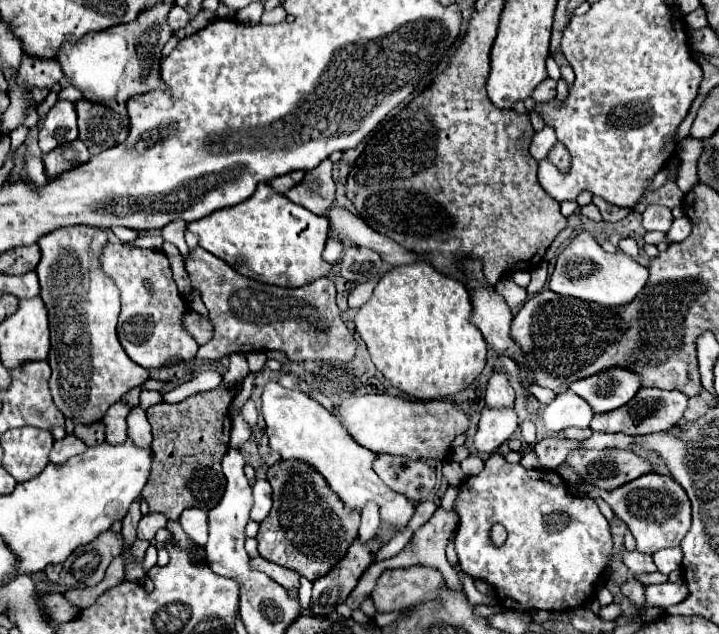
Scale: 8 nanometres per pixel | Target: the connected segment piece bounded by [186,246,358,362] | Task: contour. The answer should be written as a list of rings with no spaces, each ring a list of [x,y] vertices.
[[[196,248],[190,252],[186,260],[186,272],[190,274],[192,286],[202,294],[202,302],[206,304],[210,312],[210,320],[214,324],[214,338],[200,346],[196,358],[200,360],[220,360],[222,356],[234,354],[234,352],[266,352],[266,350],[280,350],[290,360],[304,362],[304,360],[322,360],[322,362],[348,362],[356,356],[358,342],[354,334],[346,328],[340,310],[336,306],[336,288],[330,278],[318,278],[312,284],[300,286],[300,288],[280,288],[262,284],[256,280],[250,280],[236,270],[232,270],[224,260],[212,256],[204,248]]]

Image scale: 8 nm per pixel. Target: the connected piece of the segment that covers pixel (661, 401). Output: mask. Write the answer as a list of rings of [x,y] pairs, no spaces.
[[[642,388],[638,394],[626,404],[620,406],[618,410],[610,410],[610,414],[596,414],[592,420],[592,430],[600,432],[624,432],[628,436],[644,436],[644,434],[654,434],[654,432],[664,432],[670,430],[678,424],[682,414],[688,408],[688,396],[678,392],[678,390],[660,390],[660,388]]]

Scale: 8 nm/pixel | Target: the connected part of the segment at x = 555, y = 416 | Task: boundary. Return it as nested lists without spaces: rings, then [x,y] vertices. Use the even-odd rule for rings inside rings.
[[[566,390],[564,394],[558,394],[542,412],[540,420],[544,428],[550,434],[558,434],[566,428],[588,428],[594,412],[582,398],[578,398],[574,392]]]

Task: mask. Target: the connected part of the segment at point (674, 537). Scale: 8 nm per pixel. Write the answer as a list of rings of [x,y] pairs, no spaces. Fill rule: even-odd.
[[[652,472],[652,474],[636,478],[634,482],[628,482],[626,486],[620,486],[610,492],[602,492],[602,490],[599,492],[587,482],[575,488],[583,496],[590,496],[592,490],[593,495],[604,498],[610,504],[616,518],[620,518],[628,526],[628,530],[634,534],[638,552],[654,554],[660,548],[678,546],[680,540],[690,530],[690,520],[692,520],[690,518],[690,500],[688,500],[686,492],[682,490],[682,486],[678,486],[678,482],[668,476]]]

